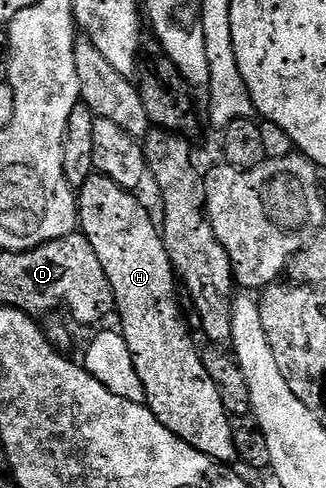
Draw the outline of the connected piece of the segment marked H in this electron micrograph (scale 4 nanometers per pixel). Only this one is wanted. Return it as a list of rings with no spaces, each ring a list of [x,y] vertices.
[[[93,173],[91,178],[86,180],[86,184],[79,187],[78,190],[78,230],[86,236],[86,240],[90,240],[90,248],[94,248],[94,252],[98,256],[98,261],[102,264],[102,272],[106,272],[106,280],[110,280],[110,288],[116,297],[115,317],[120,317],[118,329],[126,340],[126,348],[130,348],[130,356],[134,356],[134,368],[138,368],[138,377],[141,378],[142,384],[146,388],[146,405],[151,410],[154,417],[162,423],[166,428],[170,428],[170,432],[174,432],[174,436],[178,436],[186,444],[190,444],[190,448],[194,448],[198,452],[202,452],[206,456],[210,456],[214,462],[222,462],[232,464],[237,461],[236,449],[234,448],[234,436],[232,435],[232,418],[230,417],[229,407],[222,400],[222,396],[218,392],[218,388],[214,384],[214,380],[210,380],[210,372],[206,372],[204,367],[204,356],[201,347],[196,347],[196,342],[192,339],[192,334],[188,331],[188,326],[184,323],[184,314],[180,311],[180,298],[176,295],[176,286],[178,290],[178,275],[176,269],[172,266],[170,256],[164,247],[164,235],[161,227],[154,219],[148,215],[148,210],[142,203],[136,199],[137,195],[131,190],[124,190],[113,180],[108,179],[100,173]]]

